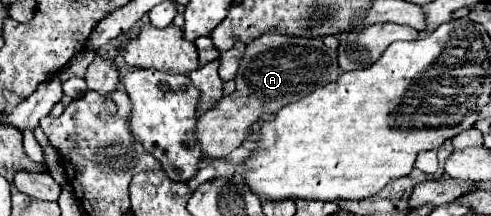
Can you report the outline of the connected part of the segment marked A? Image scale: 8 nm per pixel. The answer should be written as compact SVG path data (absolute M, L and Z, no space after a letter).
M267 31L247 45L237 73L235 93L223 97L215 109L199 117L197 139L203 147L203 155L211 159L227 157L233 149L241 147L261 115L275 115L283 105L303 99L307 93L335 81L339 75L337 51L325 47L323 39L285 37Z

